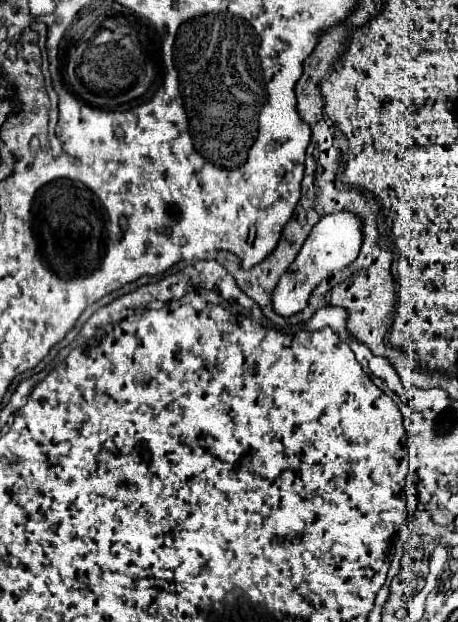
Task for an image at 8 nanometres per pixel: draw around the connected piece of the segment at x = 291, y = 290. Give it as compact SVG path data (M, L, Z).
M334 212L324 216L318 226L314 226L312 234L306 238L306 242L302 244L298 258L290 264L288 272L284 272L284 276L280 278L276 290L274 290L274 310L280 316L292 316L296 312L302 312L308 306L308 298L310 292L326 278L330 278L334 272L344 270L346 266L350 266L350 262L354 262L354 258L358 258L360 248L362 248L362 220L354 214L348 212Z

